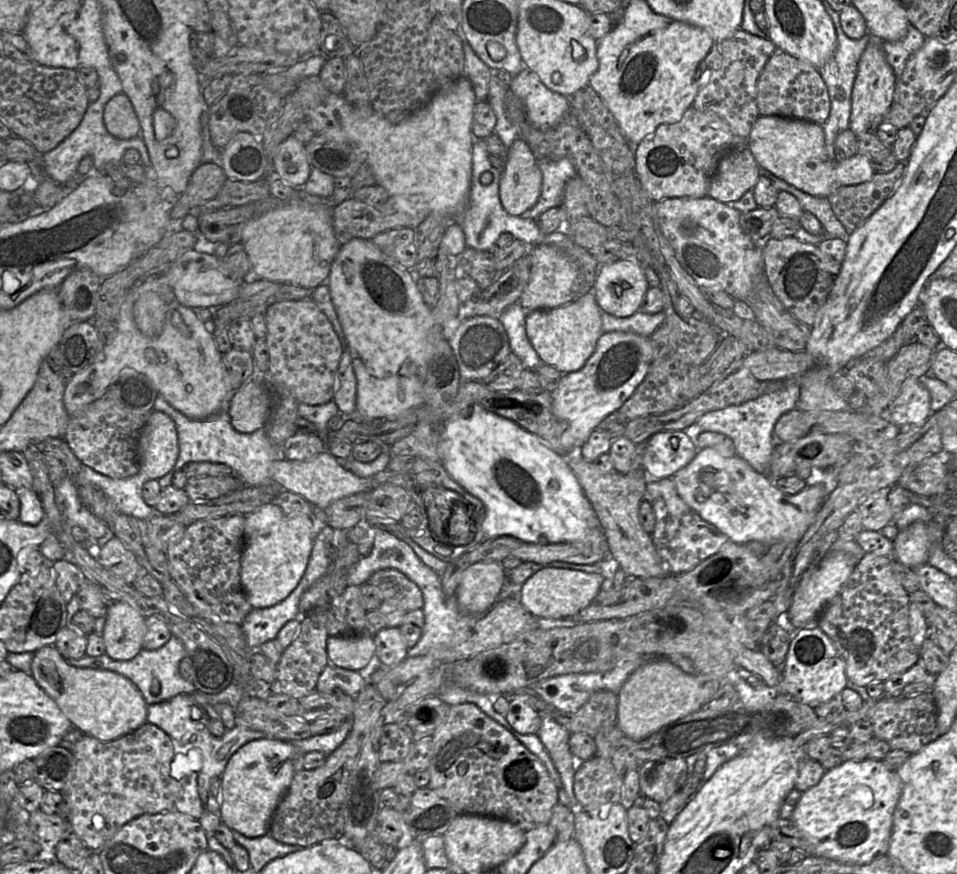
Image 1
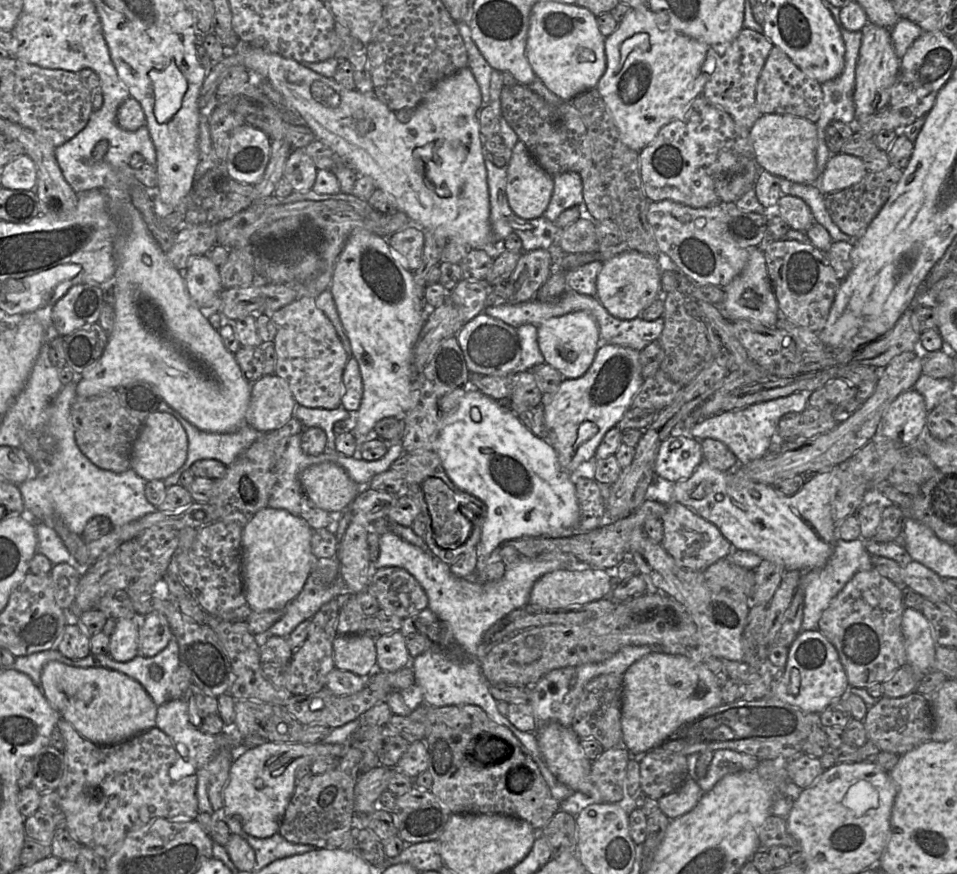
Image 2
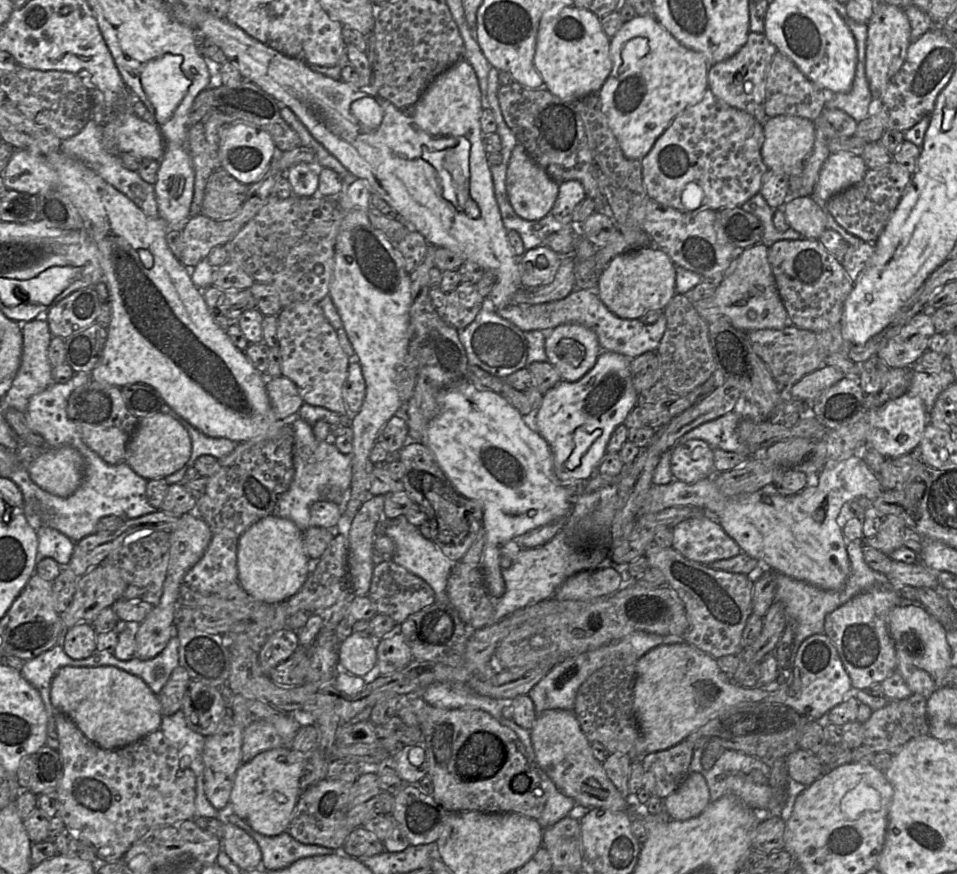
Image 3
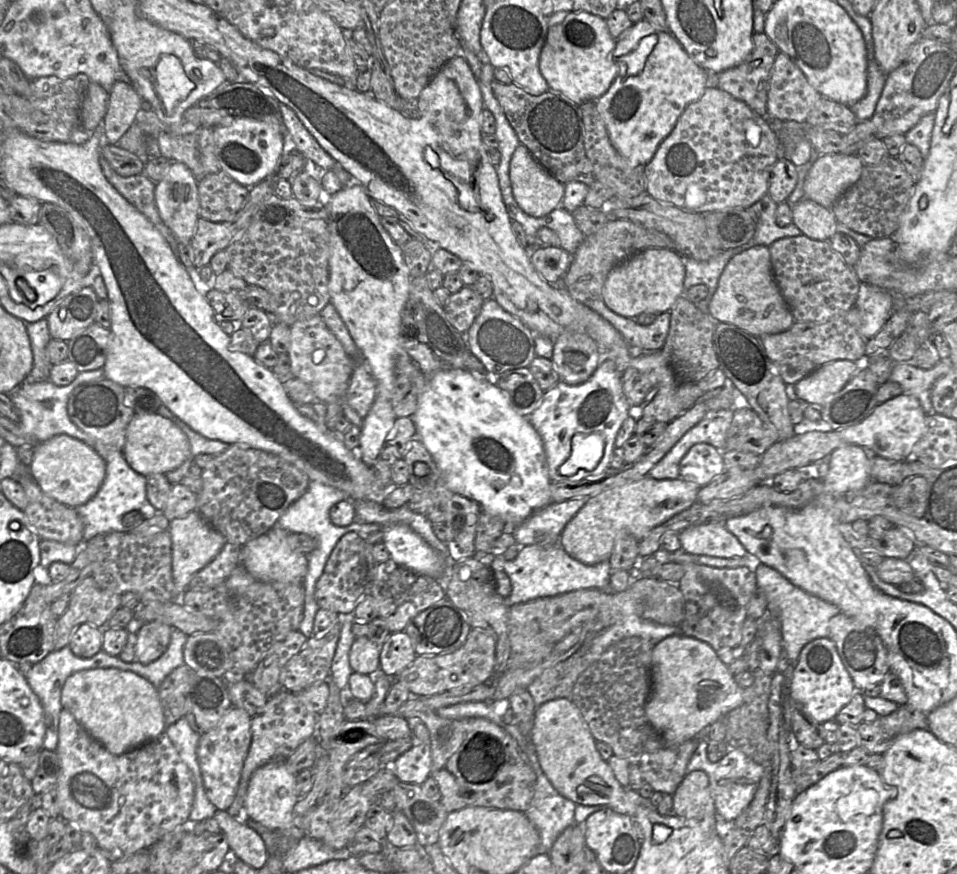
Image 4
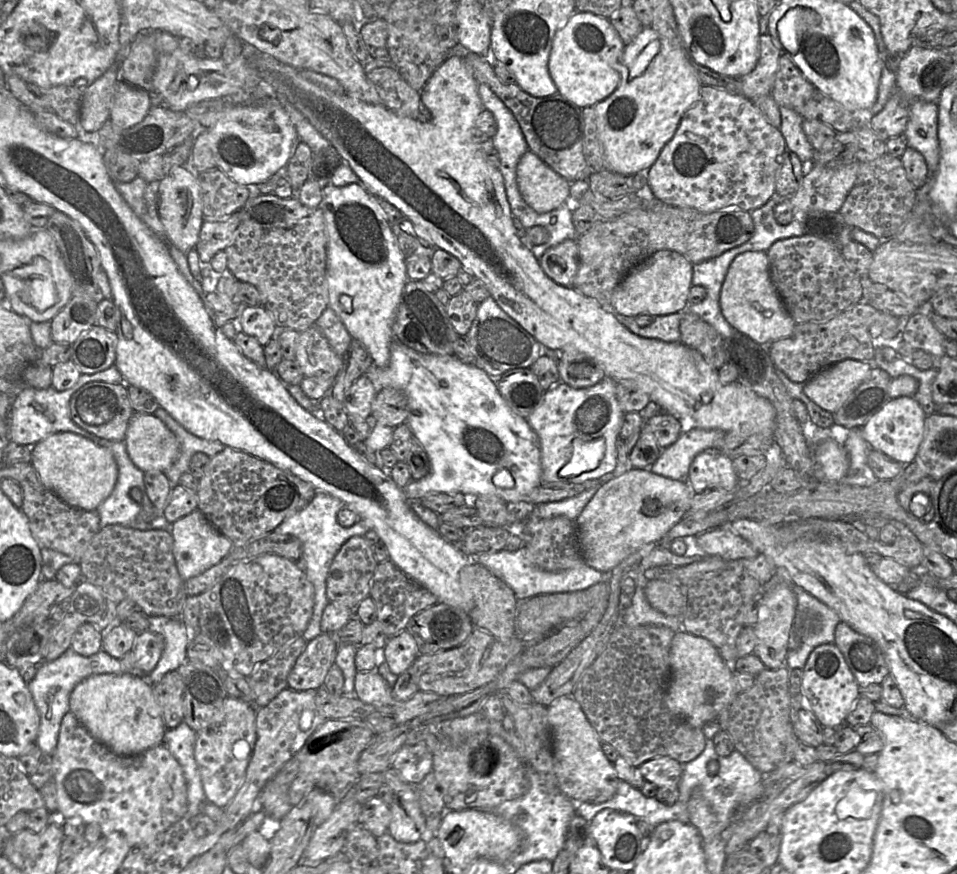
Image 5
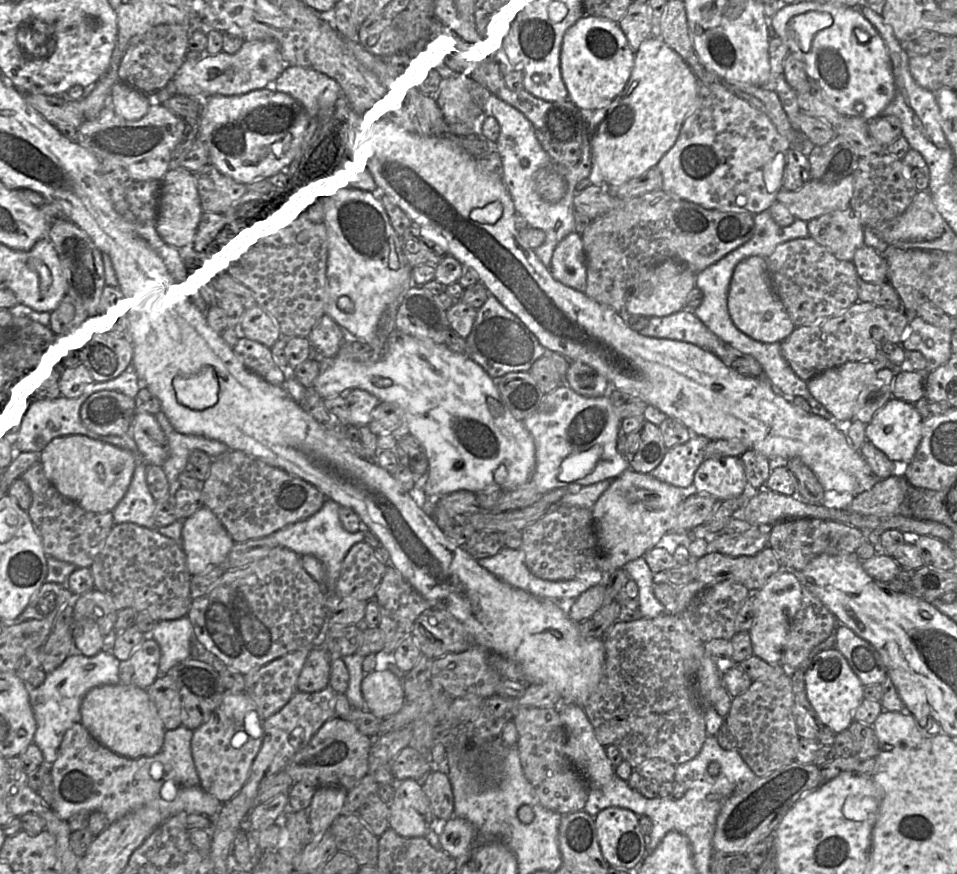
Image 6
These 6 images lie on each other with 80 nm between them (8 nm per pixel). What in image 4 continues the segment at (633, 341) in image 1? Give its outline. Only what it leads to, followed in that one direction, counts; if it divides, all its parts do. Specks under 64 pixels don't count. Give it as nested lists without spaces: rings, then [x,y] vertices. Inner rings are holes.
[[[604,358],[587,381],[570,385],[560,380],[545,391],[538,408],[527,416],[543,441],[552,483],[581,481],[609,468],[617,433],[630,416],[621,376],[615,362]]]

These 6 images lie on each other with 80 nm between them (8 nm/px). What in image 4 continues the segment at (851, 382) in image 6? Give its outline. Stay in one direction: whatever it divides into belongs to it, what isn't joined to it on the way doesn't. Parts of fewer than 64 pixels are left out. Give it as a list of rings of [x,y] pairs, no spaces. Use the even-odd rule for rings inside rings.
[[[850,360],[824,364],[794,384],[794,395],[814,406],[822,406],[828,396],[840,391],[860,369],[860,362]]]

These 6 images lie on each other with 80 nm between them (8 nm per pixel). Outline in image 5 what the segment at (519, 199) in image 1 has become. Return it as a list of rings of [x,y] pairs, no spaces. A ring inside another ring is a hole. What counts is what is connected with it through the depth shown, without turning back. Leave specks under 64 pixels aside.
[[[530,150],[520,158],[516,172],[523,199],[537,213],[555,210],[569,197],[570,182]]]

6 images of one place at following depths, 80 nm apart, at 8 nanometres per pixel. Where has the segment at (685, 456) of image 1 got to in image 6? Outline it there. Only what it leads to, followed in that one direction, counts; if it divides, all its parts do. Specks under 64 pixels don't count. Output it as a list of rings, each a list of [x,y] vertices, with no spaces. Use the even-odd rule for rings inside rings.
[[[740,457],[706,458],[694,474],[692,486],[720,501],[741,495],[747,485]]]

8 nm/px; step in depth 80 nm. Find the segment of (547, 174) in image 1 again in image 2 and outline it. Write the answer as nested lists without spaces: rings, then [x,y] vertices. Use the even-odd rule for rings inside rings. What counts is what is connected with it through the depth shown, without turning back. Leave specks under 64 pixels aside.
[[[565,172],[553,176],[553,193],[543,216],[553,223],[566,209],[584,202],[583,185],[580,175],[576,172]]]

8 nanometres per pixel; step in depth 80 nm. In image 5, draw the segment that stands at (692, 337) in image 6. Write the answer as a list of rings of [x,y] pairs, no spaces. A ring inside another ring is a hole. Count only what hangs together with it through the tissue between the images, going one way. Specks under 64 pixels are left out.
[[[618,312],[614,315],[621,324],[638,336],[664,342],[680,342],[681,312],[655,316],[652,323],[646,327],[639,327],[635,322],[635,317],[624,316]]]

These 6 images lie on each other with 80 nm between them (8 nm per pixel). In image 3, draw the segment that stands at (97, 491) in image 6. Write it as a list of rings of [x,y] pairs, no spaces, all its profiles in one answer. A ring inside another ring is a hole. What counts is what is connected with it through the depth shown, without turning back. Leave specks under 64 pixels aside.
[[[46,446],[46,450],[29,466],[28,472],[40,488],[66,498],[79,488],[84,465],[84,458],[77,449]]]

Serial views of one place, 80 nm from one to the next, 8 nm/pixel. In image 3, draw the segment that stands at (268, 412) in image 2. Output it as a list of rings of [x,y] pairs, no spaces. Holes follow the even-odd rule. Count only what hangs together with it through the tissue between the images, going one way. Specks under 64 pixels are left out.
[[[283,375],[268,378],[266,389],[278,420],[285,421],[297,416],[304,400],[293,381]]]

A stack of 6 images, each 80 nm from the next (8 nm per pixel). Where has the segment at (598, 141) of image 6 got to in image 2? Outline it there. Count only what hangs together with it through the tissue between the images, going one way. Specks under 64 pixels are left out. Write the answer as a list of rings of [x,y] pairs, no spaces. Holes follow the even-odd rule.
[[[648,6],[632,9],[617,29],[605,39],[606,70],[596,90],[604,100],[626,146],[640,152],[654,141],[664,125],[684,116],[693,100],[702,94],[707,82],[708,48],[707,44],[699,40],[661,28]]]

